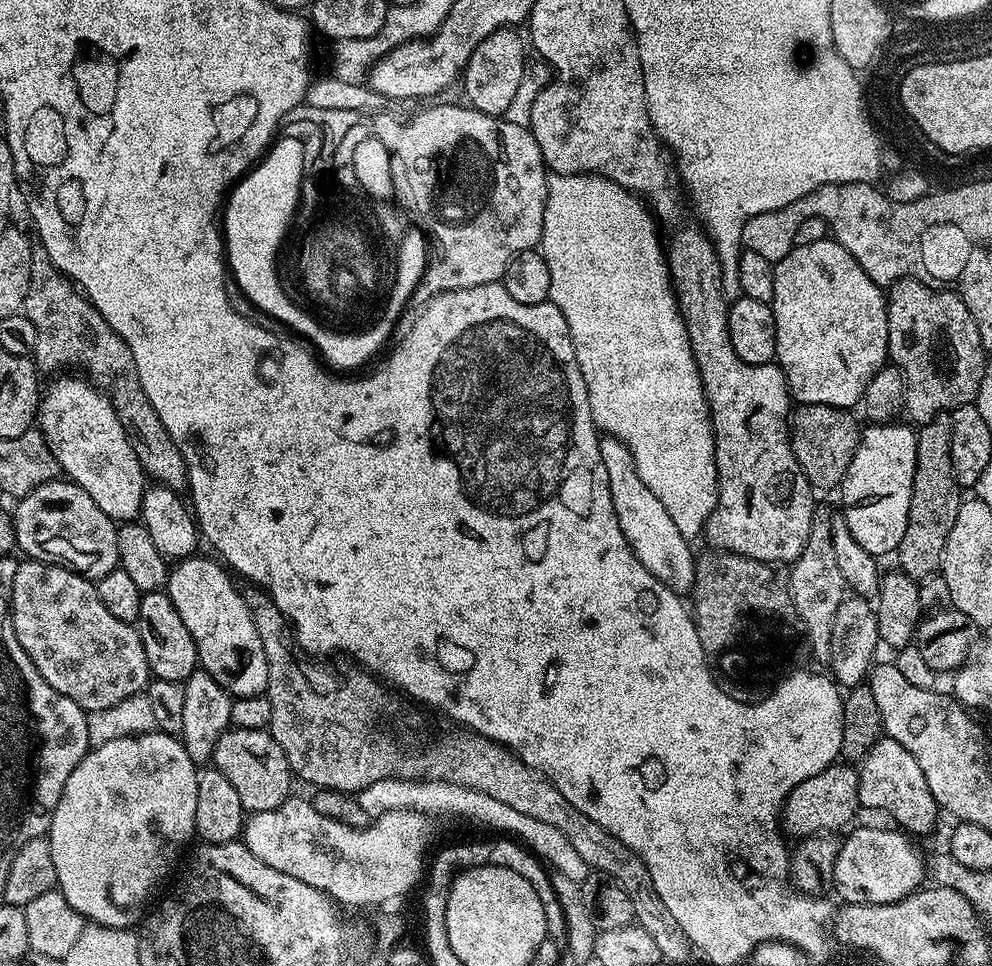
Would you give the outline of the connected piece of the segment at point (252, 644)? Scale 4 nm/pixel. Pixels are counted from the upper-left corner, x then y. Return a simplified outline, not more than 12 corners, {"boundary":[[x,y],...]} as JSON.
{"boundary":[[193,554],[166,591],[199,667],[233,698],[268,686],[266,650],[225,565]]}

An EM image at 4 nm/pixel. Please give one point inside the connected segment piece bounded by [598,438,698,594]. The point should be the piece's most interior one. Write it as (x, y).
(656, 542)

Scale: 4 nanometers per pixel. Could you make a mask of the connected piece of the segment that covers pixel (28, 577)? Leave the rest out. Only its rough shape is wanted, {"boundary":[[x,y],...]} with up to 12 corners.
{"boundary":[[21,559],[14,634],[85,713],[150,683],[137,625],[95,583]]}

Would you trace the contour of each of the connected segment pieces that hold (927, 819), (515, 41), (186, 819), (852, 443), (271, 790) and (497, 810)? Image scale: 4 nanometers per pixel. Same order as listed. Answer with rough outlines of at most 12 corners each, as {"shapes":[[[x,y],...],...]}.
{"shapes":[[[882,738],[858,771],[865,809],[913,837],[935,830],[934,794],[906,746]],[[499,28],[470,54],[464,96],[503,117],[524,80],[519,31]],[[184,741],[97,744],[46,839],[56,888],[107,928],[196,831]],[[800,404],[794,458],[813,489],[843,484],[860,445],[855,411]],[[229,727],[211,763],[245,813],[274,810],[294,777],[272,733]],[[391,776],[358,793],[369,818],[402,809],[466,816],[515,838],[581,885],[562,830],[445,780]]]}

